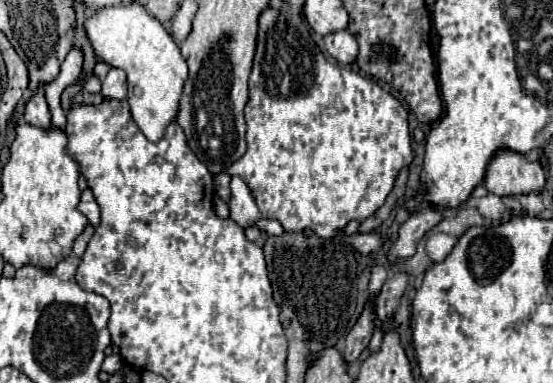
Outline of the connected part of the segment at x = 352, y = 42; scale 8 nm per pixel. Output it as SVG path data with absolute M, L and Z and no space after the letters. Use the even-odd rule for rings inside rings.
M348 30L332 32L324 36L326 50L328 54L338 62L338 64L352 64L358 56L358 42Z

